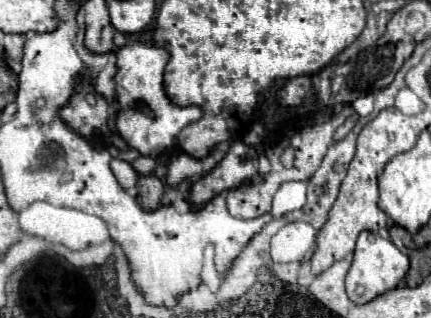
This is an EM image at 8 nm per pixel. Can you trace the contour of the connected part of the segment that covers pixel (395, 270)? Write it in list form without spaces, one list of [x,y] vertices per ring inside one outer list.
[[[361,232],[355,244],[355,254],[353,254],[353,264],[347,272],[347,294],[353,302],[369,302],[375,296],[395,288],[407,274],[409,270],[409,258],[387,238],[377,232]]]

